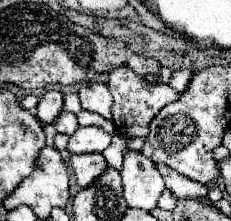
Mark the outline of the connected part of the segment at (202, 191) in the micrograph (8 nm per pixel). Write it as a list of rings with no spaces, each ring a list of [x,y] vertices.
[[[157,166],[157,168],[161,172],[167,188],[177,198],[203,198],[203,196],[207,196],[207,192],[209,192],[207,186],[203,186],[203,184],[199,184],[195,180],[189,180],[187,176],[181,176],[181,174],[177,174],[175,170],[171,170],[167,166]]]

